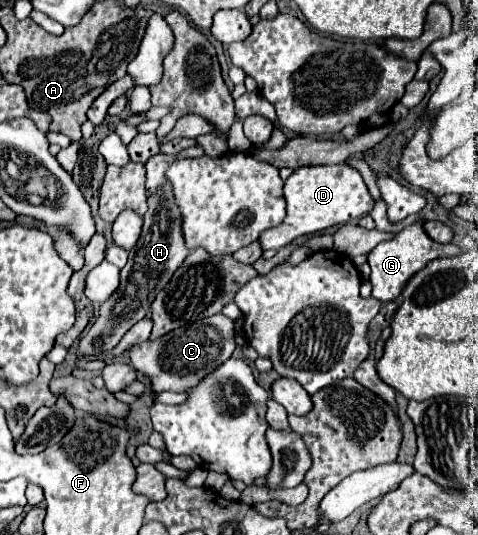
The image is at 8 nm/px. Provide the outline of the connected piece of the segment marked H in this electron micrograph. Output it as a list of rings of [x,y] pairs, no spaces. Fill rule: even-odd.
[[[195,145],[179,155],[155,155],[147,161],[147,201],[149,209],[145,213],[143,233],[135,247],[129,251],[129,263],[121,269],[121,283],[115,293],[99,307],[99,315],[91,325],[89,333],[79,341],[77,357],[85,355],[103,355],[117,347],[121,337],[141,319],[147,317],[155,295],[167,285],[167,281],[177,271],[179,263],[185,261],[189,249],[185,247],[185,239],[181,239],[181,213],[177,213],[177,203],[173,203],[173,195],[169,191],[169,183],[165,183],[165,167],[179,157],[201,157],[205,155],[203,147]]]

